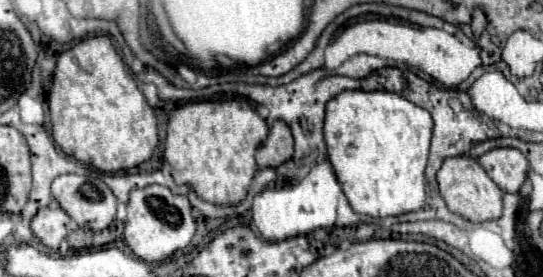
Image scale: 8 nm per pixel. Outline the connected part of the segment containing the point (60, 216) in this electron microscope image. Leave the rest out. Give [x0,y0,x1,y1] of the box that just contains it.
[32,203,72,249]

